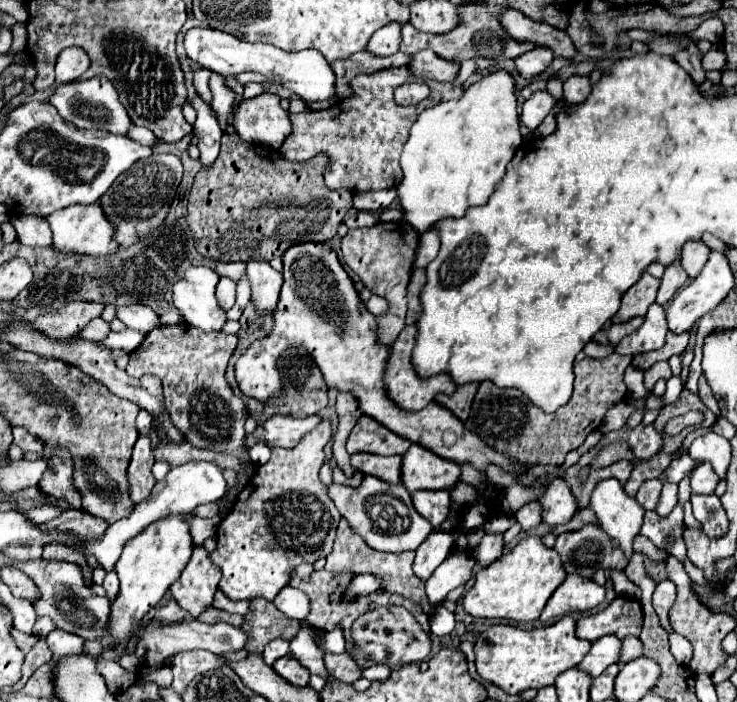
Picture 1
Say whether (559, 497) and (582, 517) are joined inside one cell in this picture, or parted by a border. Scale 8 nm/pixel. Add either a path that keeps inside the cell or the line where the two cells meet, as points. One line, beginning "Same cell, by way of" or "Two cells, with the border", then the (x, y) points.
Two cells, with the border (552, 527), (568, 523), (578, 510)

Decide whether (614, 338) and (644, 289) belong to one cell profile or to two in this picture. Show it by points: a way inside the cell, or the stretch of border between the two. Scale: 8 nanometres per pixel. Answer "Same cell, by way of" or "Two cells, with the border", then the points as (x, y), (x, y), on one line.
Two cells, with the border (612, 323), (628, 322), (629, 320), (632, 320), (633, 318), (639, 316), (645, 317)

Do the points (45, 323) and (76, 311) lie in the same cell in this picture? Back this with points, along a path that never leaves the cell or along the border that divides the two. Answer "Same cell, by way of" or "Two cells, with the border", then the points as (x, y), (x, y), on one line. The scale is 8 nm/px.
Same cell, by way of (64, 320)

